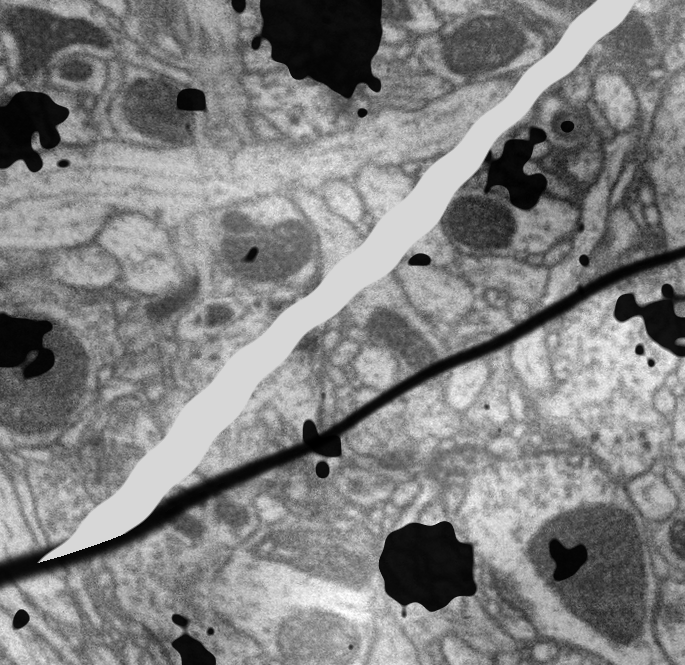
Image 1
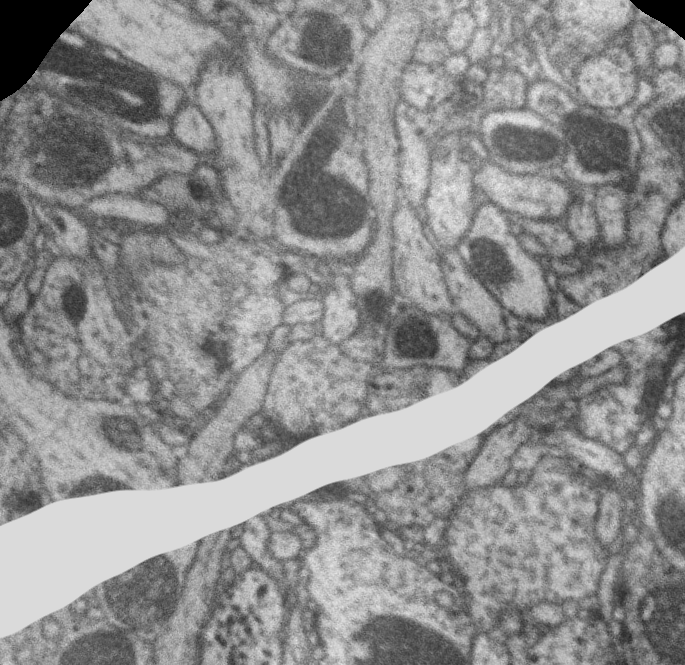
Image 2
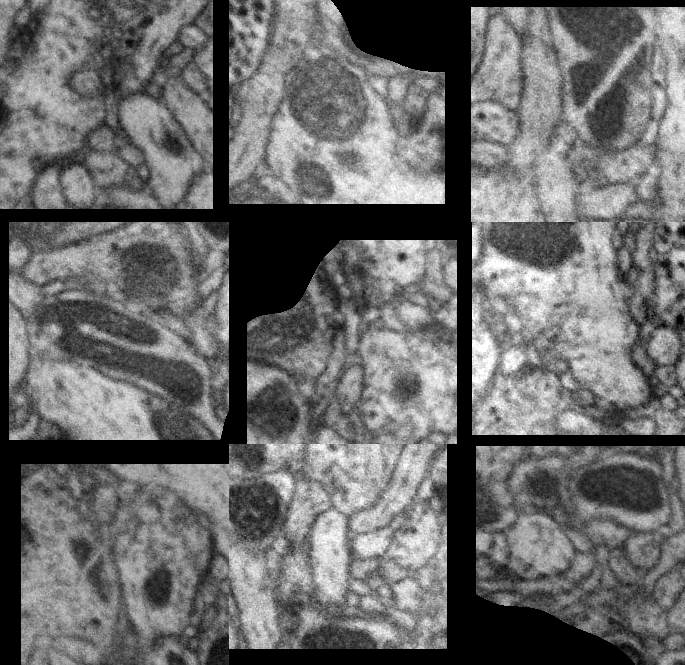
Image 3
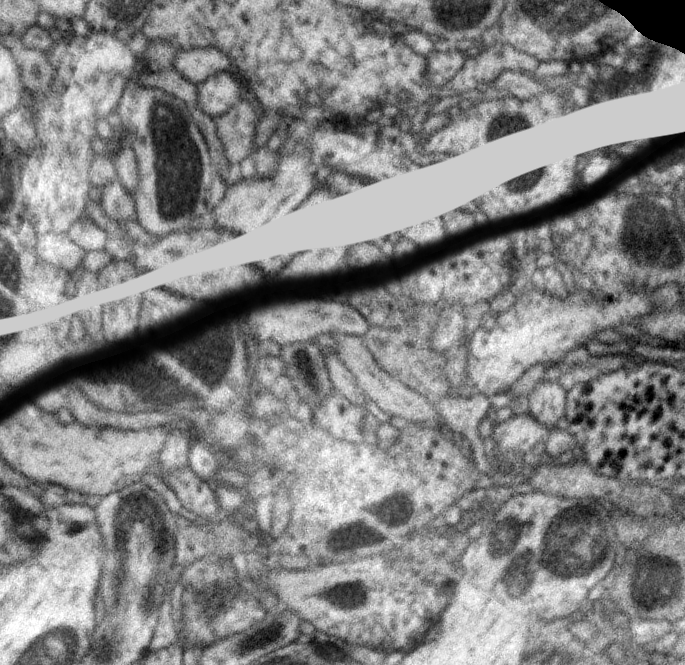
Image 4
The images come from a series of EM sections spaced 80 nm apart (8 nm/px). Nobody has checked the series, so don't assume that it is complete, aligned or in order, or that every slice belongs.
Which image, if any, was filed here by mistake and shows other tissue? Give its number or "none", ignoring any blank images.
none

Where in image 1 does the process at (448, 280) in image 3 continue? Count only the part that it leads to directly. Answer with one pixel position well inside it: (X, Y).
(650, 493)

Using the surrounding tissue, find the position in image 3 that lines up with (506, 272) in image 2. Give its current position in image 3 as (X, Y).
(150, 125)

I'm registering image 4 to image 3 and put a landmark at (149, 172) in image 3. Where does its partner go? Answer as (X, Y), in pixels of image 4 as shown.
(255, 171)

